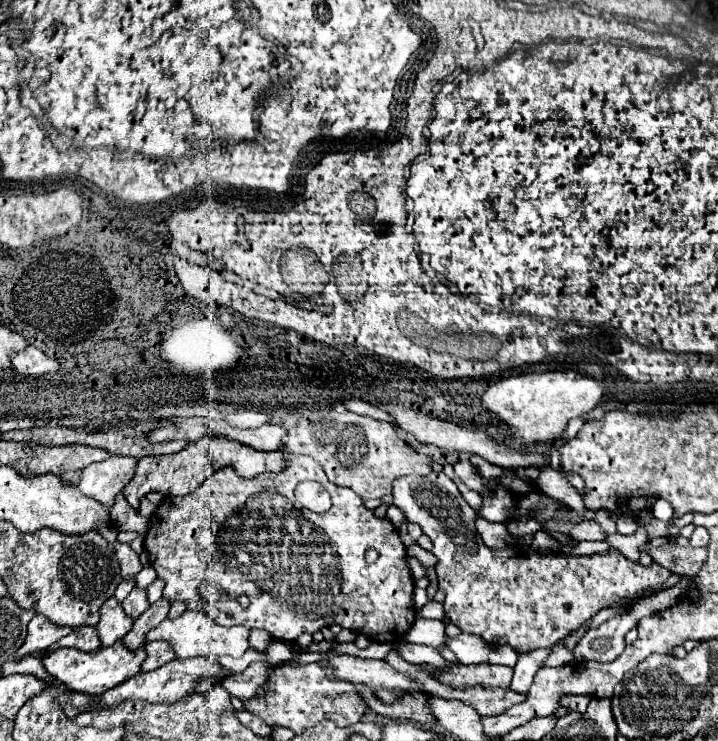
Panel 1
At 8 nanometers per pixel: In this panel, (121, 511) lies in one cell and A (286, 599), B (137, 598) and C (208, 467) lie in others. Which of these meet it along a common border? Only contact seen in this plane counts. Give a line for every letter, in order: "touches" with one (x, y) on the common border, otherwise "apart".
A: touches (147, 526)
B: apart
C: touches (129, 502)

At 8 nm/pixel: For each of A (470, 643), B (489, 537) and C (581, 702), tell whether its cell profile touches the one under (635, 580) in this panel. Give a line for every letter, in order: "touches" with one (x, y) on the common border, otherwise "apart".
A: touches (479, 636)
B: touches (484, 541)
C: apart

